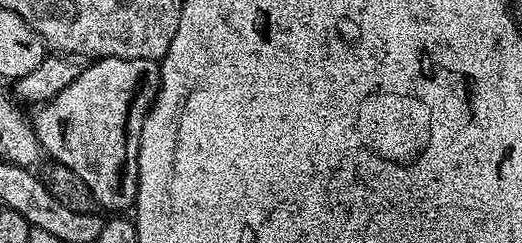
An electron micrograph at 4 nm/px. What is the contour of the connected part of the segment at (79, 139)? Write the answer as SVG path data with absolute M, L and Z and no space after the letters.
M96 59L90 65L57 97L38 108L39 116L33 119L35 135L58 166L73 169L89 185L89 193L104 212L127 213L137 197L137 157L143 122L159 92L159 63L153 59Z

